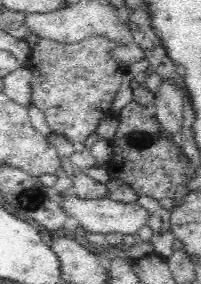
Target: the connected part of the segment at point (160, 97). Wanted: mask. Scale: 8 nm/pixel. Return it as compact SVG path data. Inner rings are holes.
M164 79L155 92L153 104L156 119L168 135L176 136L183 123L183 105L185 93L183 88L171 79Z

